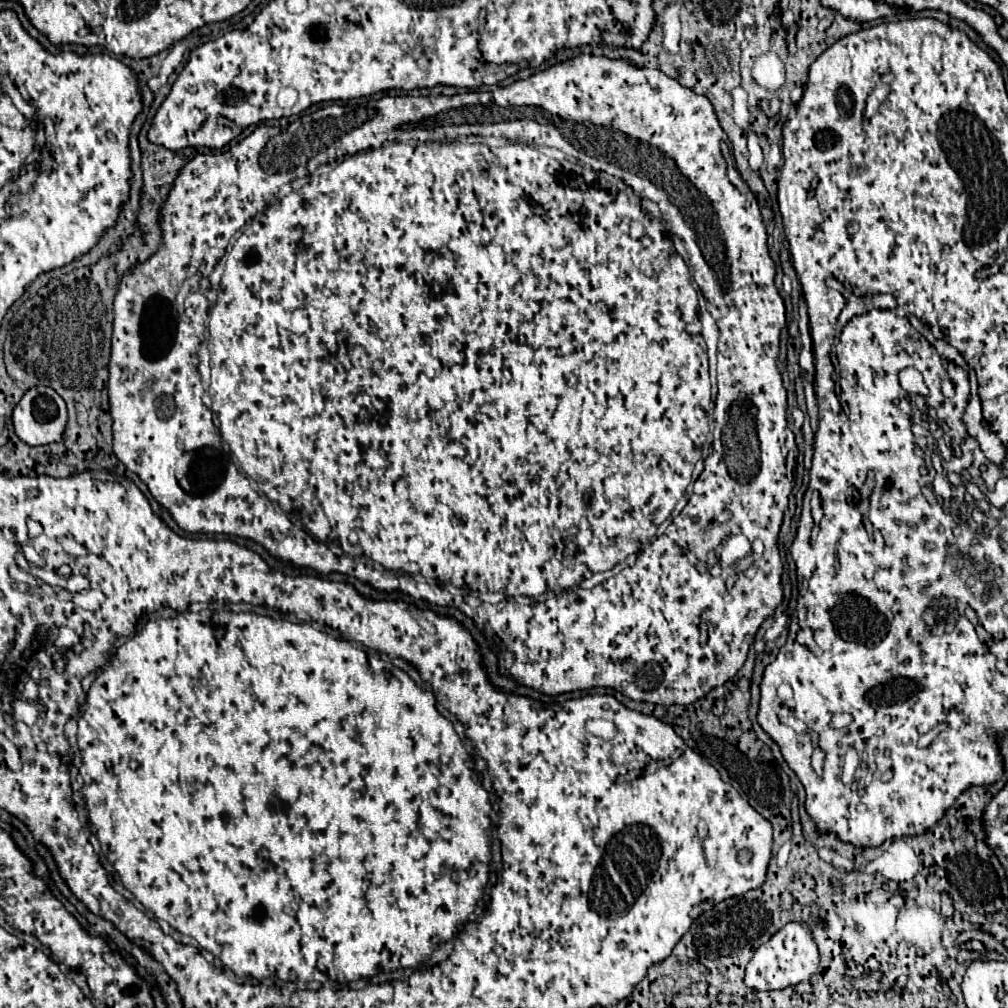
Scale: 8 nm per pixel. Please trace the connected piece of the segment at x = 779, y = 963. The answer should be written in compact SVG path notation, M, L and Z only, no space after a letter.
M787 923L781 931L777 931L767 943L763 943L745 969L745 985L755 991L773 991L797 985L807 981L819 967L817 945L809 933L809 929L801 923Z

